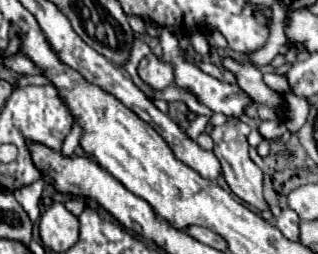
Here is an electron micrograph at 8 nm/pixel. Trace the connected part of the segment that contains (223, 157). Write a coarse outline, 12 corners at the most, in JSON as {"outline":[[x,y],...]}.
{"outline":[[238,118],[212,130],[230,190],[262,218],[262,170],[248,156],[250,126]]}

